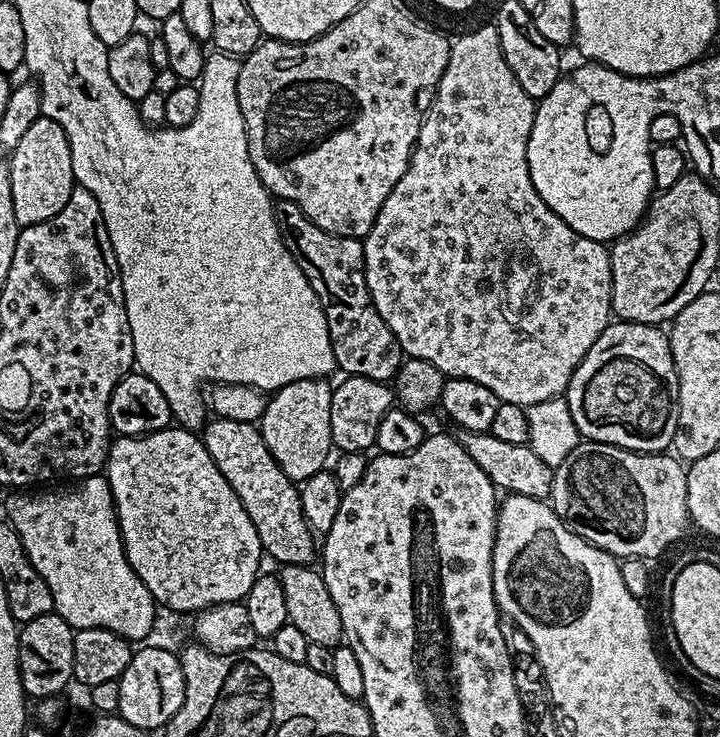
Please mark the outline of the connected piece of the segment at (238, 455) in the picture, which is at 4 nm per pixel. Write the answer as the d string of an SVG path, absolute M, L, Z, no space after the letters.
M212 418L202 429L202 439L210 458L214 458L214 466L222 470L222 478L230 482L242 506L246 506L246 514L250 514L250 522L254 522L254 530L258 530L261 549L267 555L269 552L280 566L311 565L312 559L318 556L318 540L304 521L300 488L297 481L282 474L278 462L274 462L270 450L266 450L259 427L250 422Z

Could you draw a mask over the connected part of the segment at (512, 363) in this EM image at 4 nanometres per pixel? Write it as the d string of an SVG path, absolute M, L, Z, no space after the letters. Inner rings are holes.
M488 22L451 41L446 70L436 84L434 95L436 97L432 105L423 113L416 149L412 152L406 174L398 178L398 186L390 190L390 198L382 202L382 210L378 210L374 226L363 237L366 286L378 314L382 314L382 322L386 322L386 326L390 326L396 335L400 351L405 357L430 362L438 366L438 370L442 370L448 378L457 376L470 378L470 382L482 382L482 386L494 390L503 403L519 404L526 410L531 404L546 402L567 393L574 370L578 370L590 346L594 346L602 330L606 330L613 319L609 249L601 241L591 240L570 230L570 226L566 226L566 222L562 222L562 218L558 218L558 214L554 214L554 210L542 202L538 190L534 190L526 150L530 142L530 130L534 126L537 101L526 94L522 86L518 86L518 78L514 78L514 70L510 70L502 54L502 42L498 38L495 23Z

